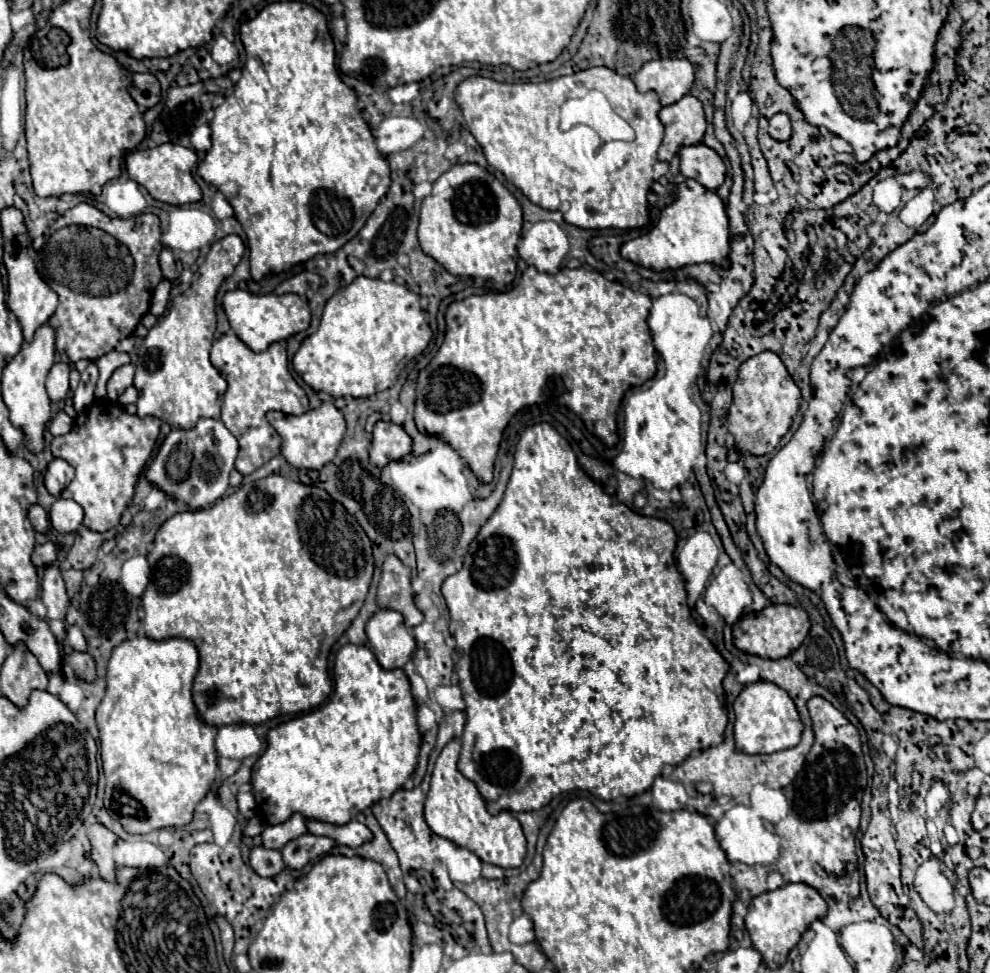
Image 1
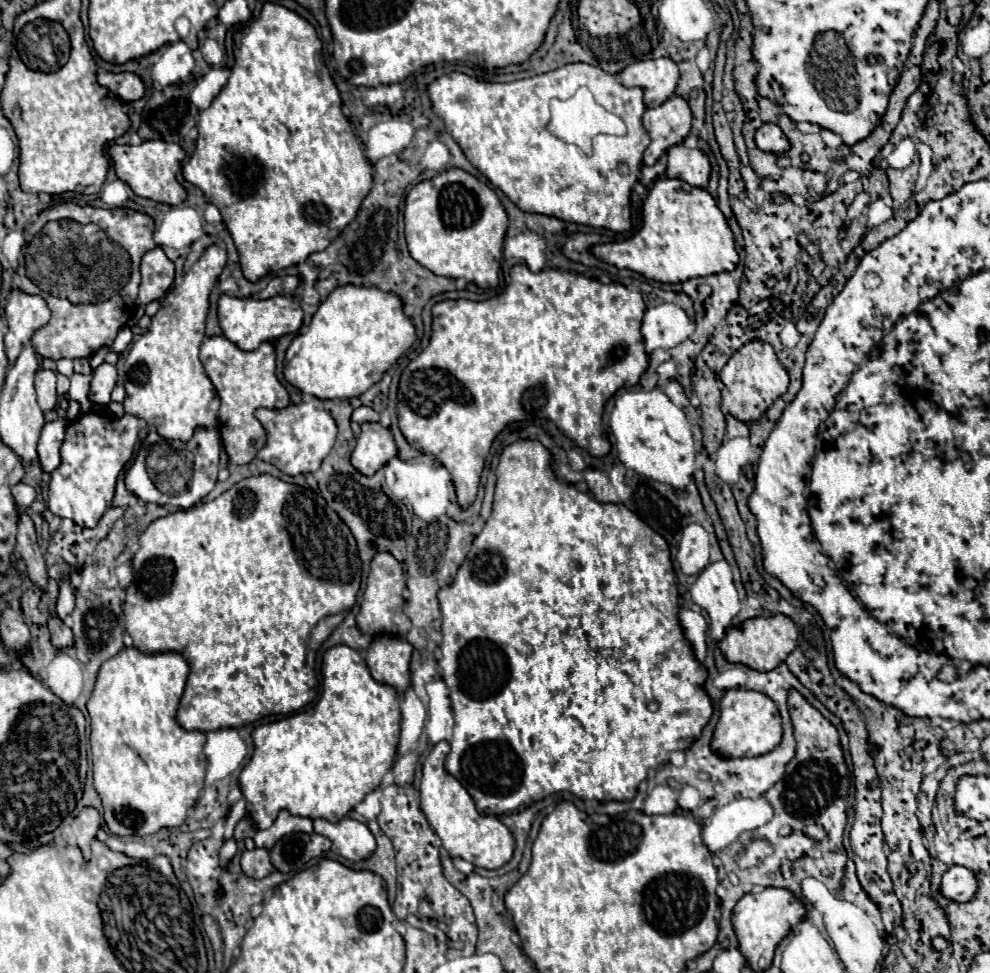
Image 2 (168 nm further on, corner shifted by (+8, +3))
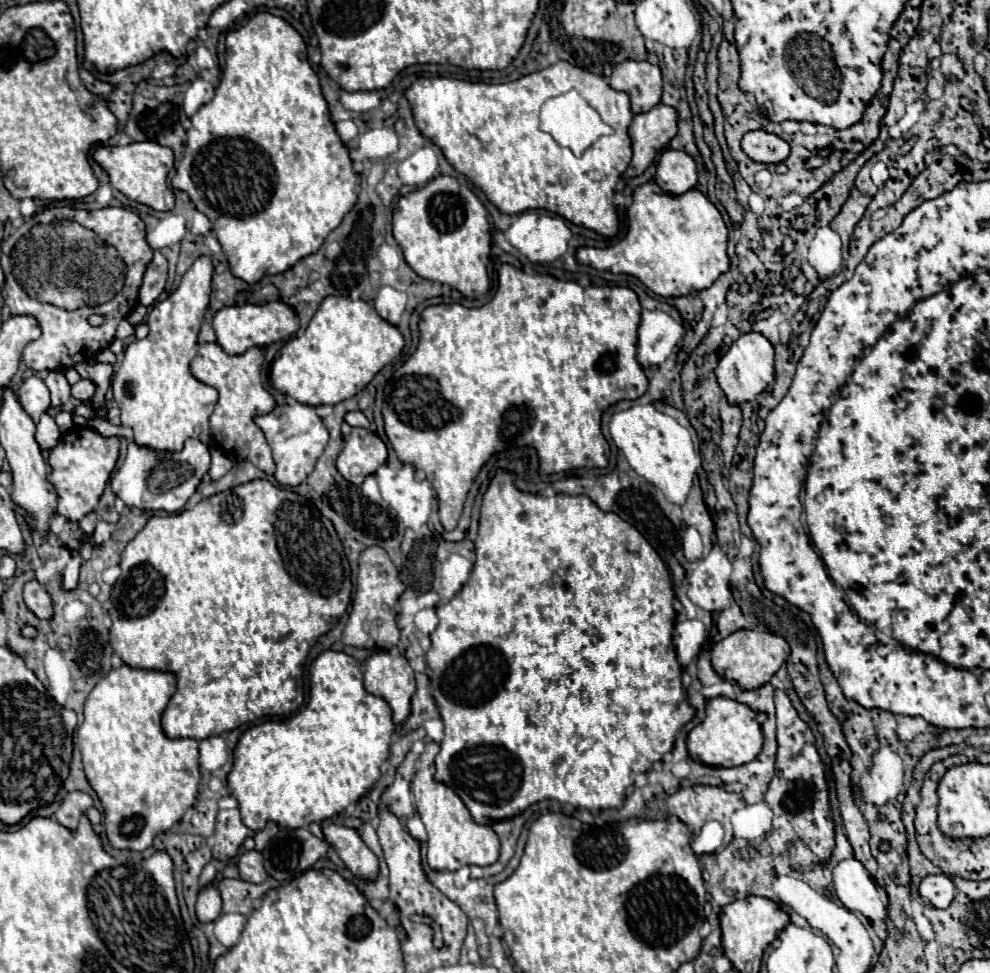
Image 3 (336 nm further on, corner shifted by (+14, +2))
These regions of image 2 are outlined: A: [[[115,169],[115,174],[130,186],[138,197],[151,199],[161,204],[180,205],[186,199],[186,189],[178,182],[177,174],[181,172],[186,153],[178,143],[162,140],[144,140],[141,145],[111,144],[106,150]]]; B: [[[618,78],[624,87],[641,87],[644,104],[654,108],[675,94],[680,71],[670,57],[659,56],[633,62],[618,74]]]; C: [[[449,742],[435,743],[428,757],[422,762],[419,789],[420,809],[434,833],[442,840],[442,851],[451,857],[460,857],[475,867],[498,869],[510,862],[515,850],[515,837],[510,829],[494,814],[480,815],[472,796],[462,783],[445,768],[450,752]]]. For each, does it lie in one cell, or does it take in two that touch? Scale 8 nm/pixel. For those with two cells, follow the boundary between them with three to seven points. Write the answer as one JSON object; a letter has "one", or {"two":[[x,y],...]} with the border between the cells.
{"A":"one","B":"one","C":"one"}

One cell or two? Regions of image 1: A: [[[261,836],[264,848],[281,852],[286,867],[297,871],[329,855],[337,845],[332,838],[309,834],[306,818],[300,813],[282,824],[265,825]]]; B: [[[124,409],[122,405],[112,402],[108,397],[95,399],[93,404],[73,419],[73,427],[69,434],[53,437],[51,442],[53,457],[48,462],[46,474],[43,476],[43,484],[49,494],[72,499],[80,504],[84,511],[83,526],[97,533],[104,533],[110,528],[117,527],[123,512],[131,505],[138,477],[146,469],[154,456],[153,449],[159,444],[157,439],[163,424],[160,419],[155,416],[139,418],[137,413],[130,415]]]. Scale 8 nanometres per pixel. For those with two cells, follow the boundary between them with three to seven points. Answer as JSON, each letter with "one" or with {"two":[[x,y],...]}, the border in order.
{"A":{"two":[[308,833],[306,832],[288,841],[279,851]]},"B":{"two":[[53,457],[61,457],[74,471],[72,479],[59,493],[60,496]]}}

